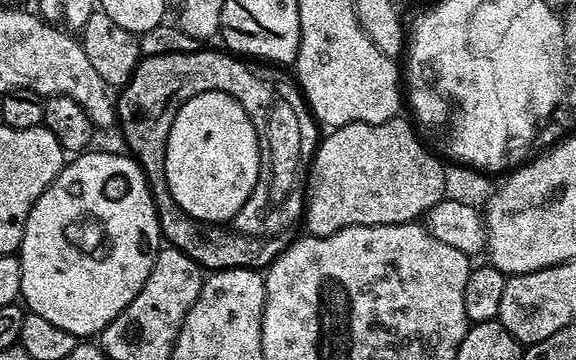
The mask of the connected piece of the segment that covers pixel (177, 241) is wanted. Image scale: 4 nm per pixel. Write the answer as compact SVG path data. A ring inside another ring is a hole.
M173 195L167 197L167 205L163 201L155 204L155 214L159 216L159 232L162 240L172 249L179 249L185 255L189 255L204 271L216 269L257 269L266 270L267 266L275 260L276 250L271 250L270 244L262 240L244 236L238 231L221 233L215 231L211 234L195 233L197 222L195 218L187 216L173 199Z

